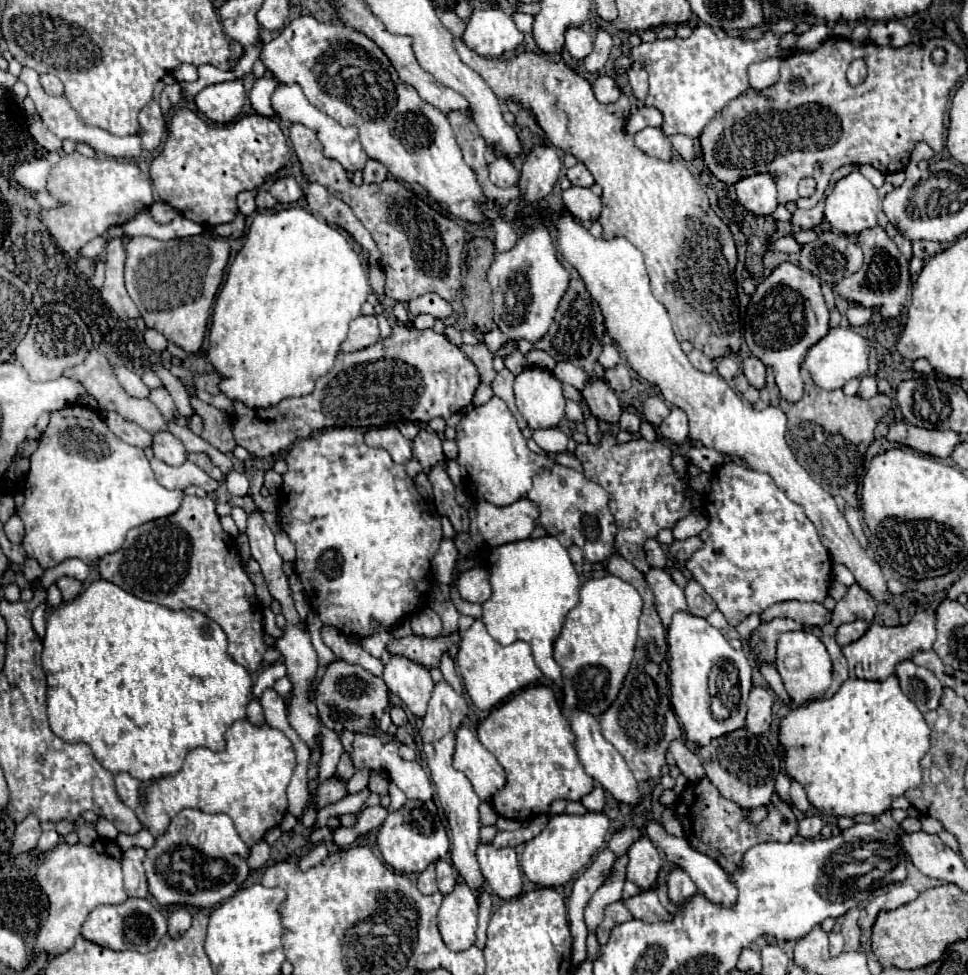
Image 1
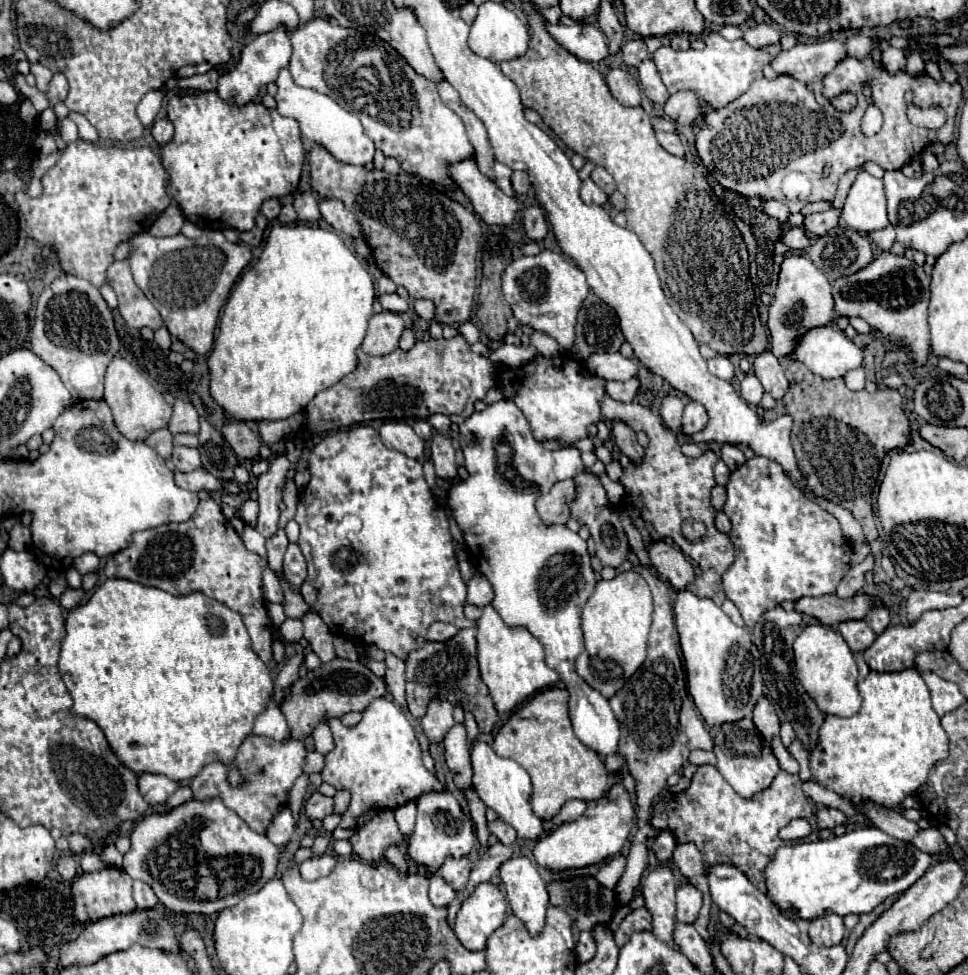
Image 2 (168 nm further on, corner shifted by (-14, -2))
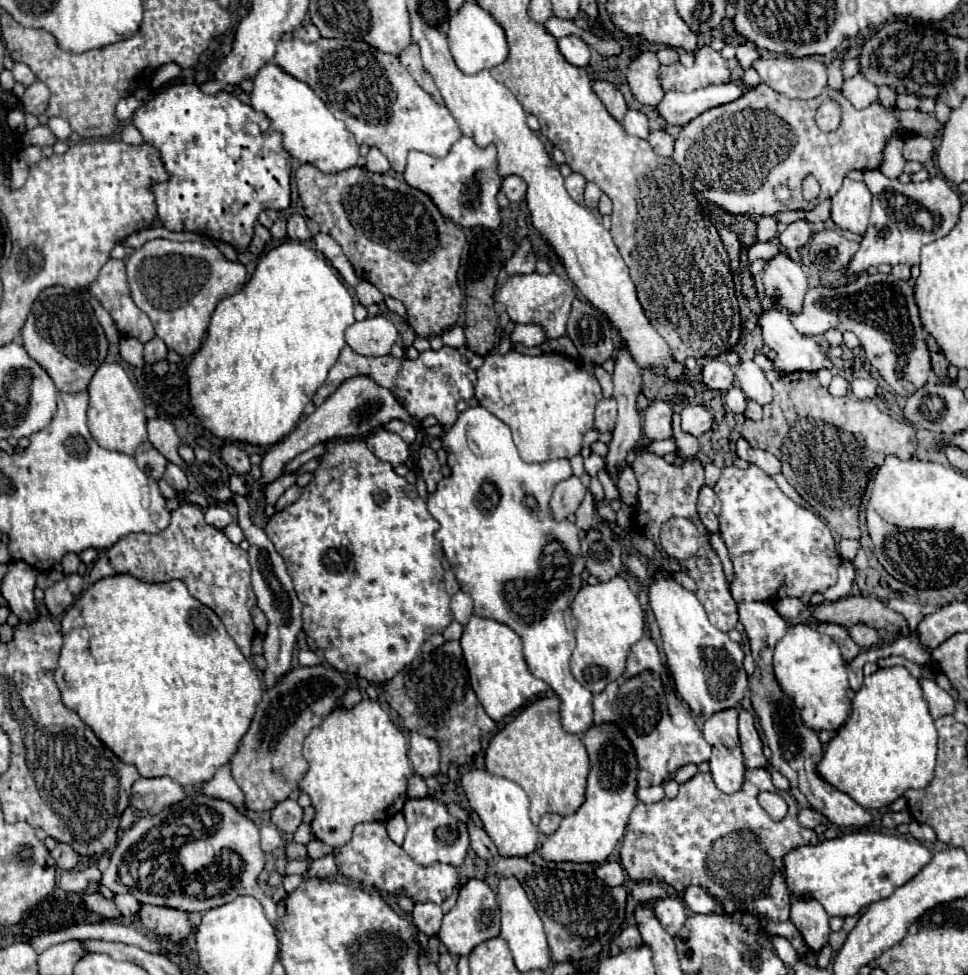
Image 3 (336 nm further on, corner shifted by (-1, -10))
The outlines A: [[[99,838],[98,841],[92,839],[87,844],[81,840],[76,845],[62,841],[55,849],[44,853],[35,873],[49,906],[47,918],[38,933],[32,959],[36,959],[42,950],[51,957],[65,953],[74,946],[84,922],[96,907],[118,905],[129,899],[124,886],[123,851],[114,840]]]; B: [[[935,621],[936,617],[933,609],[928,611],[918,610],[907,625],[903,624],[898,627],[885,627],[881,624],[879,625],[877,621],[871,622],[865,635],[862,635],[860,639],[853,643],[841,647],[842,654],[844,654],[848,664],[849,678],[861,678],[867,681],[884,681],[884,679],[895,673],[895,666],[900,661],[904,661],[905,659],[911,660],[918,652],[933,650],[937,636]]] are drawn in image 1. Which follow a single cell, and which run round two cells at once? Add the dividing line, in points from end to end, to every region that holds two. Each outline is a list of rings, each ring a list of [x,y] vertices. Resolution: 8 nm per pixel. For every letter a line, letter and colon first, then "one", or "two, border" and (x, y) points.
A: one
B: one

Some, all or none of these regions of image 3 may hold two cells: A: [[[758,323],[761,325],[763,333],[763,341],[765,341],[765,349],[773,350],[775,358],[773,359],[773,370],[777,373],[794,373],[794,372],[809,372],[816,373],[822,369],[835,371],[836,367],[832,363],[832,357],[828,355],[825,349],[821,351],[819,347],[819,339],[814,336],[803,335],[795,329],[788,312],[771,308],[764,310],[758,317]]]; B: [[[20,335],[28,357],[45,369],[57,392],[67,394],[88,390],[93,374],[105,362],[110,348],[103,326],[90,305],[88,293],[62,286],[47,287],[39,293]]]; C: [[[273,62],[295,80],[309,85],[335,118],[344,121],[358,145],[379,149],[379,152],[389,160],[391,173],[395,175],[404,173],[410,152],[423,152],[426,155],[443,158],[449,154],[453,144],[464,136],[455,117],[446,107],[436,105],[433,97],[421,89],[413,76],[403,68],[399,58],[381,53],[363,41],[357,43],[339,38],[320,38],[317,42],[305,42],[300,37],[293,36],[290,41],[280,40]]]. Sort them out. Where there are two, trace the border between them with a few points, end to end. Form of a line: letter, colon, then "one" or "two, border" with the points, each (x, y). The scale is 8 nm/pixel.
A: one
B: one
C: one

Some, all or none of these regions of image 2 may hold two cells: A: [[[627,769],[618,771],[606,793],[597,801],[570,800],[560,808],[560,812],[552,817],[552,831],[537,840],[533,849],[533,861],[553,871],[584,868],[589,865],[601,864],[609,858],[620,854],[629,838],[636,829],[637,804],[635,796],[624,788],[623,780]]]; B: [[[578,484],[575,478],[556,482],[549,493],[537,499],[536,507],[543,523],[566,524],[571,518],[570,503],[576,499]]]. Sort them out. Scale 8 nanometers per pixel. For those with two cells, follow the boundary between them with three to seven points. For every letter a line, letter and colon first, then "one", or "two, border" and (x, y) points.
A: two, border (587, 804), (583, 813), (574, 820), (562, 822), (553, 828)
B: one

